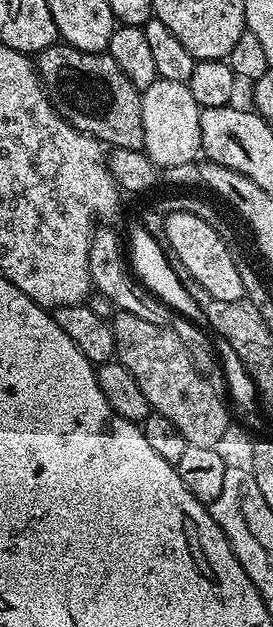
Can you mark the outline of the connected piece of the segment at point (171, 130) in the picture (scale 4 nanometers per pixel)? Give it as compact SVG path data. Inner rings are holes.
M158 78L142 92L141 115L144 122L145 143L143 150L160 169L182 167L201 154L201 109L186 83Z

